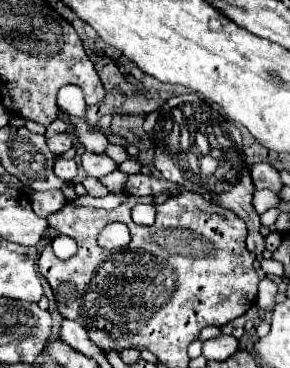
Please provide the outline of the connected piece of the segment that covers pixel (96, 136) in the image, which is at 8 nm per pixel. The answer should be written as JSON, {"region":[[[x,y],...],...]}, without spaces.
{"region":[[[67,116],[67,118],[75,126],[75,130],[79,130],[79,138],[81,138],[81,144],[85,146],[85,150],[91,150],[95,154],[105,154],[105,148],[109,142],[101,132],[93,132],[93,128],[87,126],[87,122],[83,118],[73,118],[73,116]]]}

